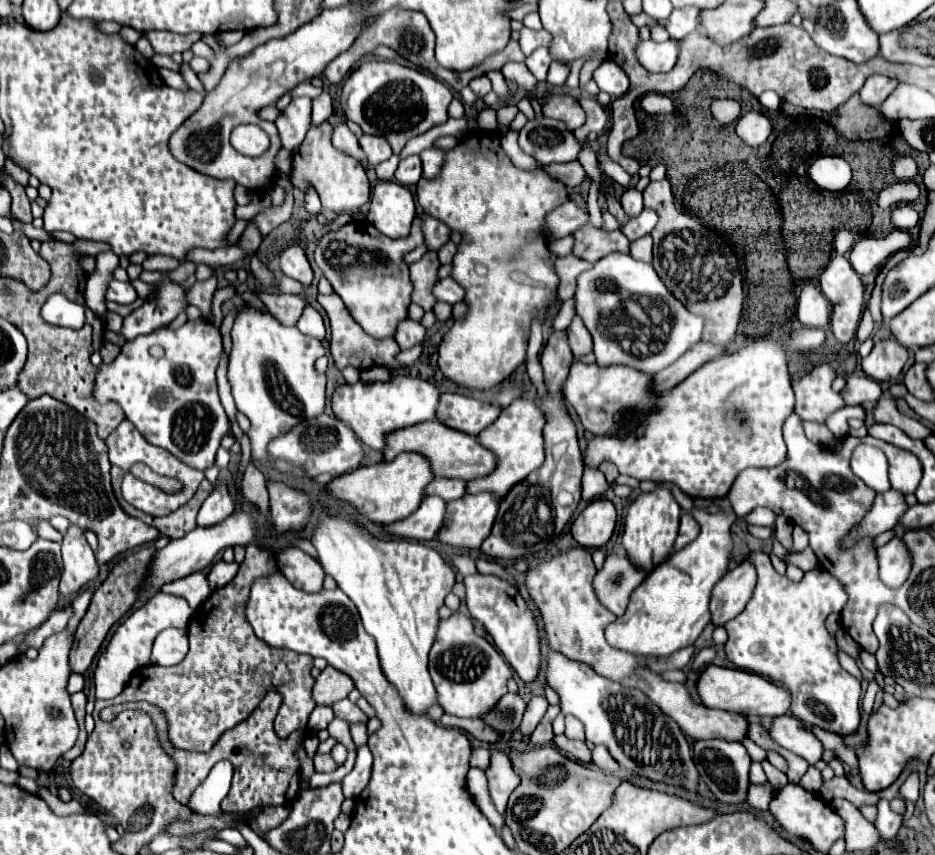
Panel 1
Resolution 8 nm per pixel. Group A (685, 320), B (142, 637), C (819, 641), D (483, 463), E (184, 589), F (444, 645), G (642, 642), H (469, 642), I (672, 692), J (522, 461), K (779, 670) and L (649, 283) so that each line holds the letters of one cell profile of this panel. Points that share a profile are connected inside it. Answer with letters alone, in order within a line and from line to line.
A L
B
C K
D
E
F H
G
I
J

